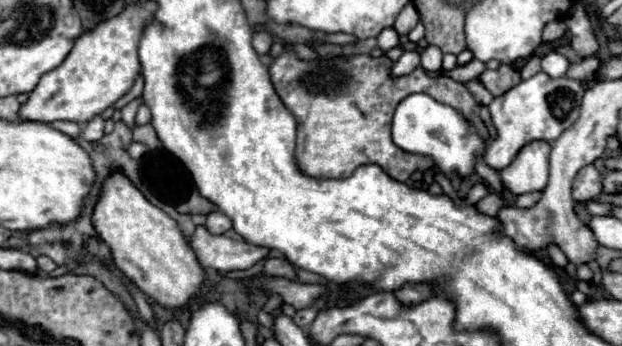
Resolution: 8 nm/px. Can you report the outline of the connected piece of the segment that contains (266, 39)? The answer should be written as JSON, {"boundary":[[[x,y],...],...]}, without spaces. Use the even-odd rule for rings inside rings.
{"boundary":[[[255,33],[253,47],[257,53],[267,53],[271,47],[271,35],[269,33]]]}

